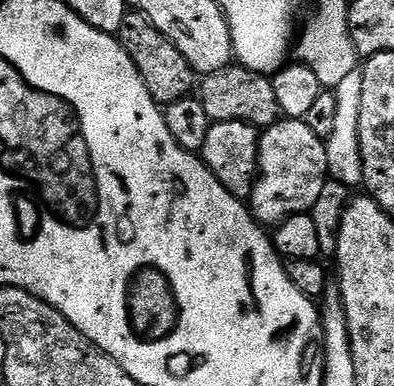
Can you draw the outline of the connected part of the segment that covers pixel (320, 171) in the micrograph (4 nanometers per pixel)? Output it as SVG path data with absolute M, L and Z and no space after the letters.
M303 119L276 121L274 125L270 125L261 133L257 168L257 186L247 199L247 205L254 219L265 227L276 227L289 217L309 213L319 202L325 182L330 180L325 142L319 139L319 135L315 135L315 131L311 131L311 127L307 127Z

